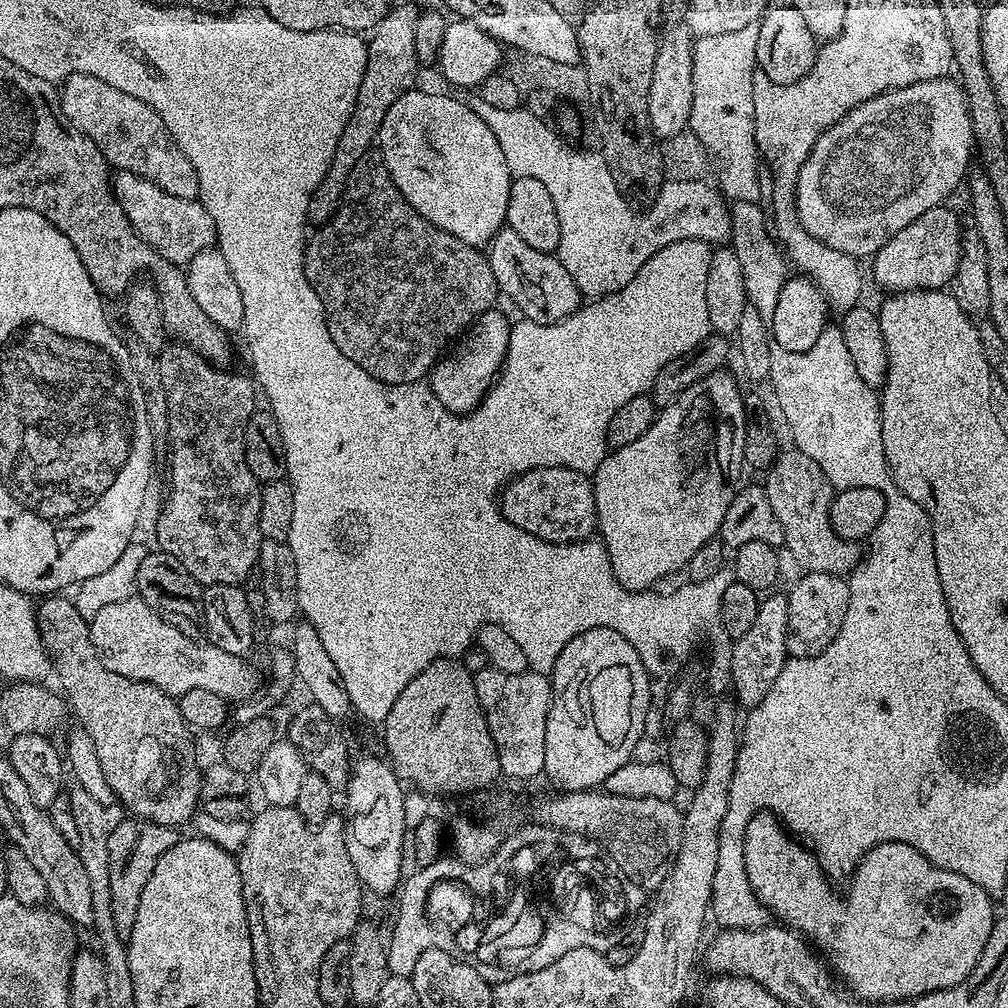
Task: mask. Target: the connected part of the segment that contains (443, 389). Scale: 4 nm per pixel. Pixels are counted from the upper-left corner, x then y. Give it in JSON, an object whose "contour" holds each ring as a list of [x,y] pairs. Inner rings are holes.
{"contour":[[[503,311],[497,315],[486,316],[455,356],[433,363],[430,371],[432,392],[438,396],[438,402],[446,406],[448,412],[470,414],[466,412],[474,411],[483,402],[484,395],[489,395],[490,389],[501,375],[504,359],[508,356],[512,327]]]}

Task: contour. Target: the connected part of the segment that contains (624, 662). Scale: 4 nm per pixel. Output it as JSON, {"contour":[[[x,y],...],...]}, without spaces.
{"contour":[[[587,628],[585,632],[582,632],[570,638],[570,642],[566,642],[566,646],[556,659],[556,665],[552,667],[550,673],[550,679],[552,682],[552,708],[548,712],[548,721],[546,722],[546,750],[544,751],[544,764],[543,769],[547,770],[562,784],[561,787],[573,790],[583,791],[595,786],[600,786],[603,780],[608,780],[616,771],[618,773],[625,767],[630,751],[634,750],[634,742],[638,737],[641,724],[636,720],[640,716],[632,716],[632,708],[628,710],[628,704],[620,704],[620,688],[634,688],[634,676],[644,676],[647,674],[647,670],[642,662],[642,658],[639,657],[638,650],[634,648],[630,641],[612,628]]]}

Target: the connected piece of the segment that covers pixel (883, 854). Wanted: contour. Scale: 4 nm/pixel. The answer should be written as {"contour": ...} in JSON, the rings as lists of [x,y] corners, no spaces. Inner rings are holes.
{"contour":[[[754,813],[749,818],[748,825],[745,826],[744,830],[748,834],[754,834],[754,836],[748,836],[744,840],[744,872],[748,875],[746,876],[746,883],[752,888],[756,899],[769,913],[772,911],[777,916],[775,919],[781,925],[787,926],[792,932],[799,934],[817,953],[822,954],[823,959],[830,965],[831,971],[835,975],[837,972],[848,983],[847,991],[851,995],[858,998],[868,998],[871,1002],[878,1002],[878,1000],[905,1000],[905,1002],[911,1002],[918,996],[925,996],[927,992],[937,992],[962,982],[962,978],[966,978],[970,974],[970,970],[974,970],[974,966],[986,946],[986,938],[990,938],[990,930],[994,919],[994,913],[992,913],[993,897],[986,890],[982,890],[982,886],[970,882],[970,878],[966,878],[951,867],[939,868],[938,865],[931,864],[920,853],[923,851],[917,845],[902,840],[885,840],[882,844],[875,844],[873,848],[864,853],[862,859],[855,865],[850,876],[852,881],[848,884],[848,893],[845,896],[839,896],[828,885],[828,880],[824,877],[825,869],[822,867],[821,861],[811,851],[808,853],[798,841],[791,840],[788,837],[787,830],[776,821],[774,813]]]}

